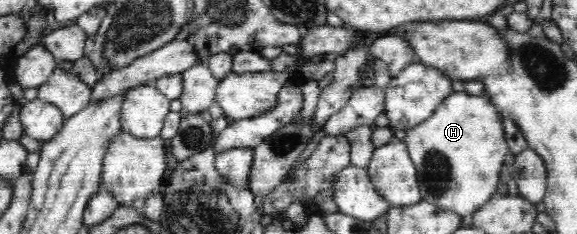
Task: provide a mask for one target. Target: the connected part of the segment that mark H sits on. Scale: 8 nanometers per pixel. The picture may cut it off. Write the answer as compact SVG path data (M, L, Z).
M452 90L451 94L442 103L439 103L438 107L435 107L431 118L405 131L406 136L403 141L407 144L410 158L416 167L423 201L463 218L475 214L495 193L501 191L499 186L501 167L505 163L507 151L510 150L502 124L504 117L505 115L498 112L486 96L477 97Z

